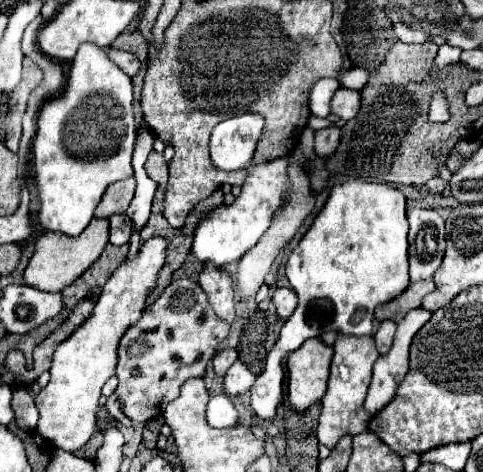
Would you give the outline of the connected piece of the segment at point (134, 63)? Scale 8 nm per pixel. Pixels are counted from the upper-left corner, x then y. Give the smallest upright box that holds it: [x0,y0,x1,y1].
[104,48,140,78]

